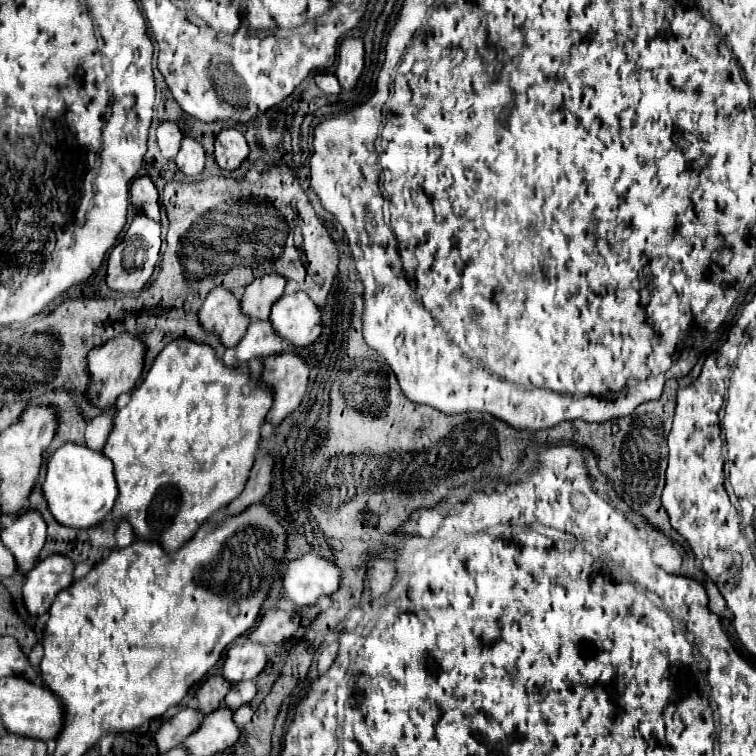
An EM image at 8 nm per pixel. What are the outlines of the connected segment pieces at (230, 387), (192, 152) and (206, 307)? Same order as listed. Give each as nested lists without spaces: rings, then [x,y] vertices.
[[[178,337],[174,341],[170,341],[162,351],[160,355],[156,357],[152,369],[148,371],[148,375],[144,377],[144,381],[132,391],[130,395],[130,401],[116,411],[114,415],[114,429],[104,445],[104,453],[106,457],[112,459],[114,463],[114,477],[118,481],[118,501],[112,509],[112,515],[114,517],[126,517],[132,527],[134,527],[134,533],[140,537],[140,539],[154,539],[154,541],[162,541],[162,547],[166,551],[174,551],[178,547],[182,547],[186,541],[190,541],[190,537],[194,537],[194,533],[198,531],[198,527],[208,521],[214,513],[218,513],[224,505],[228,505],[234,497],[238,497],[238,493],[244,489],[248,477],[250,477],[250,469],[256,461],[256,451],[260,447],[260,429],[262,425],[266,423],[266,417],[272,409],[272,389],[268,389],[262,381],[256,381],[254,377],[250,377],[250,371],[246,367],[228,367],[224,365],[216,351],[206,345],[206,343],[196,343],[188,337]]]
[[[184,137],[182,139],[182,145],[180,145],[180,151],[176,155],[176,165],[178,169],[188,175],[188,177],[196,177],[202,173],[204,169],[204,147],[192,139],[192,137]]]
[[[222,287],[208,293],[198,317],[204,329],[220,335],[226,347],[238,345],[250,325],[250,317],[246,317],[246,313],[240,309],[240,299],[226,293]]]

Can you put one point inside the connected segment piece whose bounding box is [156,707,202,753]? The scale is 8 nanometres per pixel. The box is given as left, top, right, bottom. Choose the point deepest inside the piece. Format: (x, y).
(173, 732)

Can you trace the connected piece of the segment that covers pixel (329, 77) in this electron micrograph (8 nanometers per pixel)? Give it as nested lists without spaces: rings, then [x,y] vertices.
[[[318,73],[314,79],[316,79],[316,85],[318,85],[326,95],[336,95],[336,93],[340,93],[340,85],[338,85],[336,75],[332,75],[332,73]]]

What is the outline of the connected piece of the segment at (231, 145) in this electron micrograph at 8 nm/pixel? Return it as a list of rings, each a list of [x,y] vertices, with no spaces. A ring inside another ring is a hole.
[[[222,129],[214,141],[214,157],[222,169],[238,169],[248,157],[248,143],[238,129]]]

